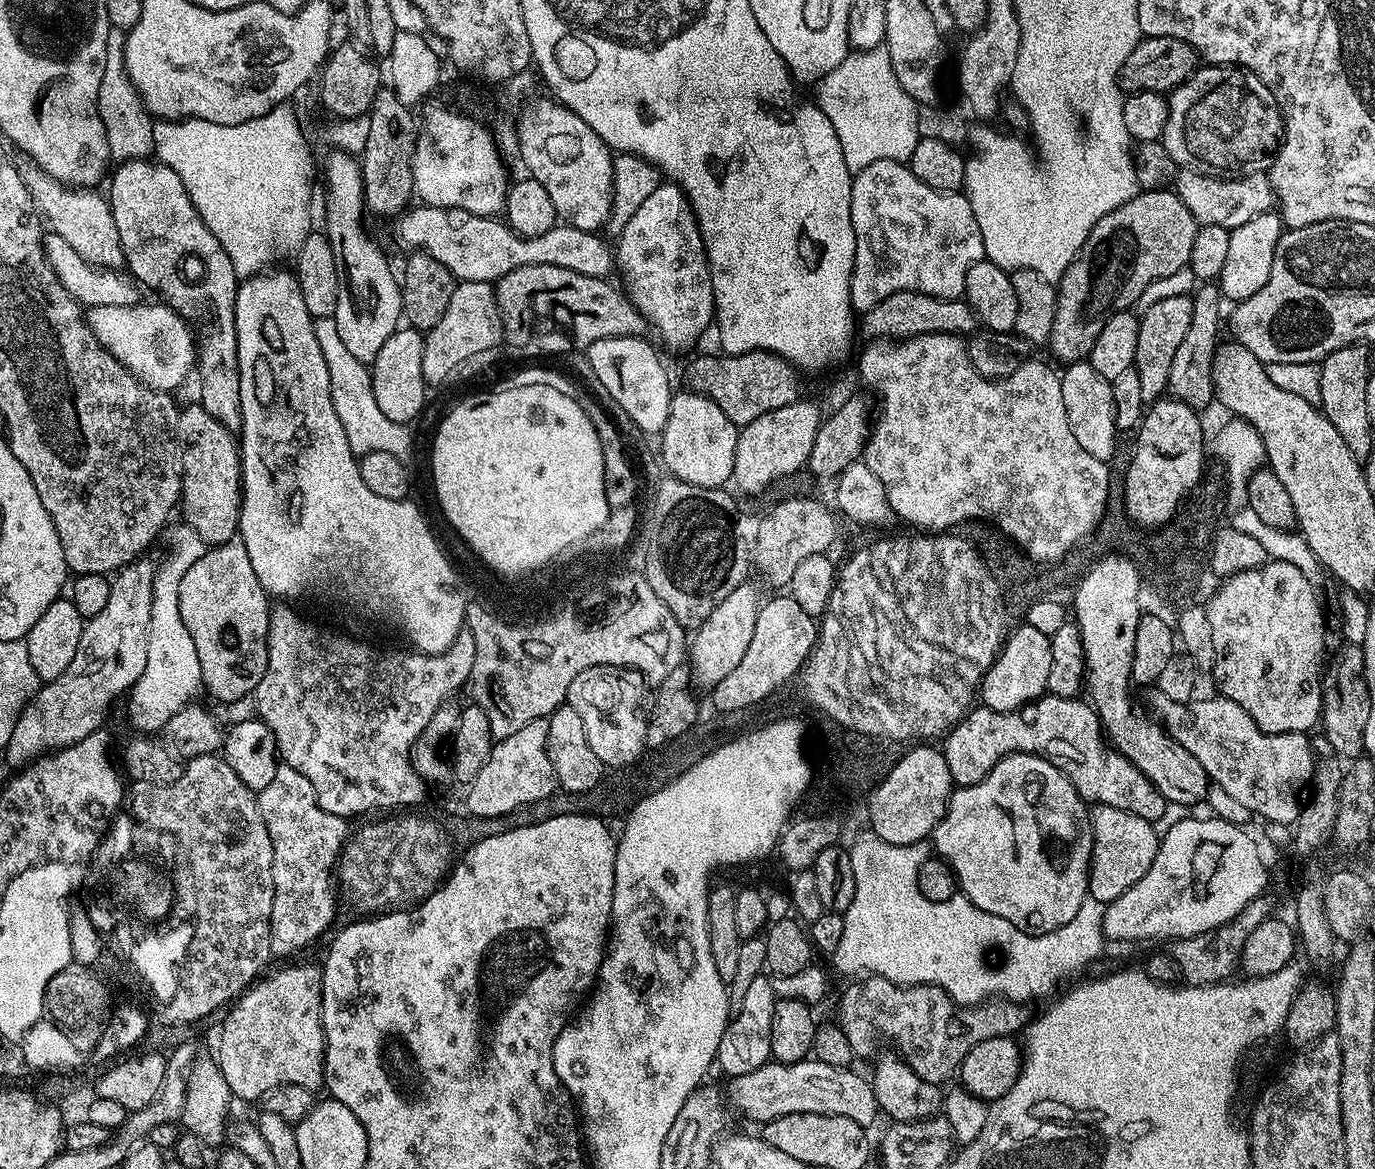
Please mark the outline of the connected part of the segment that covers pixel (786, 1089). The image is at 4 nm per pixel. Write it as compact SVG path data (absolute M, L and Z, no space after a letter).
M815 1058L799 1060L793 1064L769 1062L758 1070L750 1070L750 1074L731 1077L727 1081L726 1100L746 1119L757 1120L760 1126L786 1114L830 1114L871 1126L878 1117L874 1090L865 1077L863 1080L852 1071L851 1067L826 1066L826 1062Z

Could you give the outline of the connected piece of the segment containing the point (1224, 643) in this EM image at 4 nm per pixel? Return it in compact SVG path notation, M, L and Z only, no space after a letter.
M1269 559L1268 563L1258 566L1257 568L1247 568L1241 572L1236 572L1232 576L1227 577L1223 581L1224 584L1206 603L1206 611L1208 621L1210 622L1210 634L1214 638L1214 654L1210 671L1216 679L1215 691L1221 696L1230 698L1230 702L1238 702L1238 706L1242 706L1242 710L1246 710L1246 714L1250 714L1254 718L1254 722L1258 722L1258 726L1263 732L1270 734L1286 734L1287 732L1303 732L1311 733L1311 728L1317 727L1318 721L1322 716L1324 706L1324 694L1322 691L1322 673L1326 668L1326 652L1324 656L1324 612L1320 609L1320 600L1316 597L1317 589L1308 581L1306 574L1302 574L1302 570L1298 570L1298 566L1294 566L1285 560Z

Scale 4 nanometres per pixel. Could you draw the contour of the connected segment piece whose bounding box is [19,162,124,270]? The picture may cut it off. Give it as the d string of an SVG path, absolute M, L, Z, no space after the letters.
M31 162L21 163L19 170L22 182L36 204L36 211L46 221L47 227L58 234L58 238L63 238L77 254L82 254L82 258L86 258L86 262L97 264L100 268L114 268L117 270L124 268L122 242L118 242L118 226L114 226L112 207L101 193L99 196L98 193L92 192L96 190L88 186L69 186L63 184L62 181L57 180L56 177L50 174L46 174L37 164Z

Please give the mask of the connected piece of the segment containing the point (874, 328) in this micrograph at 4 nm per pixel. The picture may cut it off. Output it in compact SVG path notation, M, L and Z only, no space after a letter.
M895 292L890 294L890 298L882 298L878 306L874 306L870 311L863 313L864 332L868 338L895 338L898 340L908 340L912 336L921 336L931 332L951 332L953 336L961 338L967 337L977 331L978 321L972 308L963 299L943 300L927 296L921 292Z

